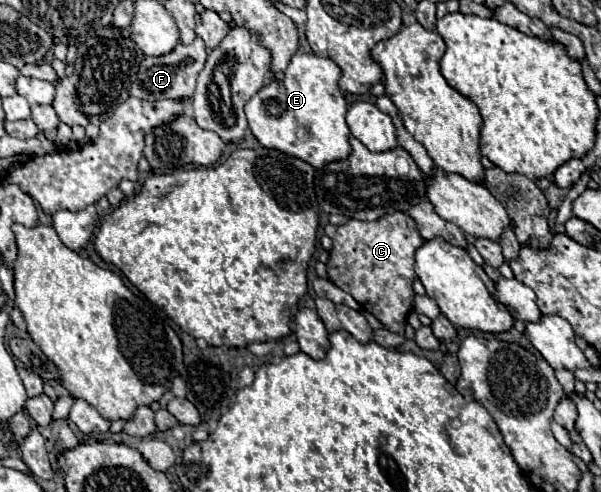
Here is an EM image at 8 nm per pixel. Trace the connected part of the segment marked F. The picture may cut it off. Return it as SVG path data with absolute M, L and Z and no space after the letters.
M196 38L192 44L184 46L178 44L172 52L156 58L144 58L140 62L140 70L136 76L136 82L130 88L130 96L156 102L156 100L178 100L178 102L188 102L192 98L196 78L202 72L206 64L206 46L202 38Z

